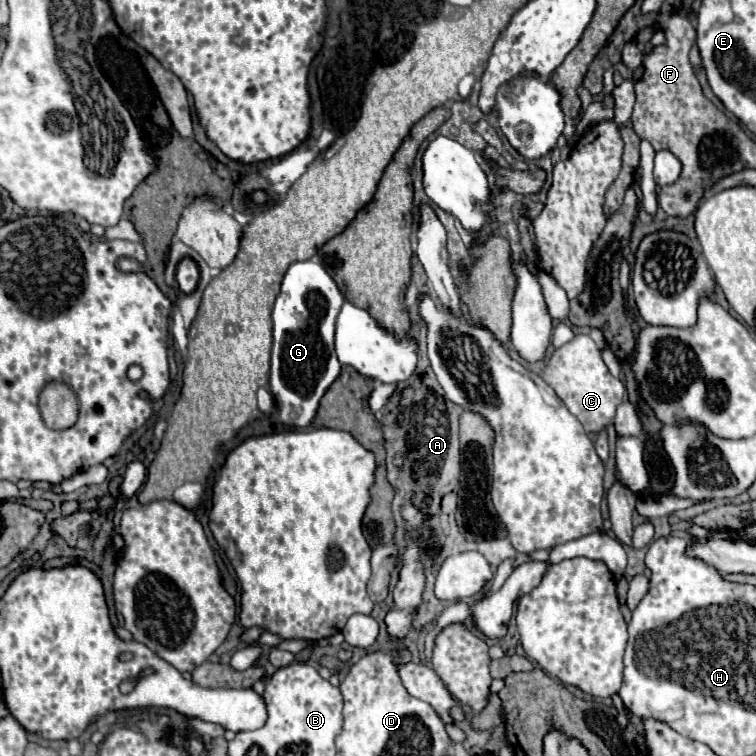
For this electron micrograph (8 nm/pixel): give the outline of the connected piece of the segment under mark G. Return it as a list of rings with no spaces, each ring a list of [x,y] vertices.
[[[315,259],[292,263],[284,273],[280,293],[272,309],[272,369],[270,391],[284,425],[306,427],[318,411],[318,403],[340,373],[334,351],[334,321],[344,297],[322,262]]]

